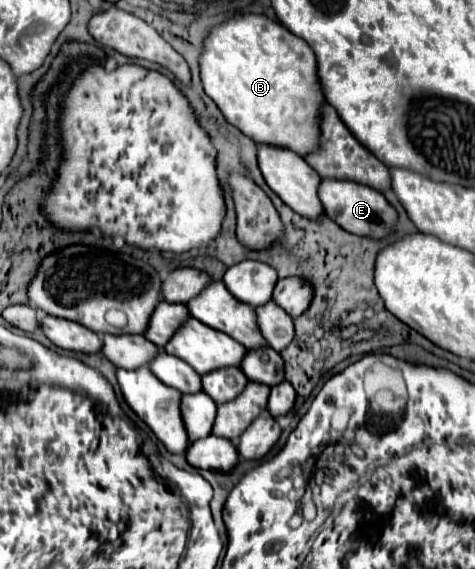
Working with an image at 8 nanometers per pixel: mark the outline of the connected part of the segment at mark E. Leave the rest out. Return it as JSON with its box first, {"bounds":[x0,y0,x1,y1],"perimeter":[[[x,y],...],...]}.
{"bounds":[318,178,396,238],"perimeter":[[[322,178],[318,186],[318,198],[324,206],[324,212],[330,220],[352,234],[372,234],[372,238],[382,238],[392,232],[396,224],[396,210],[386,202],[386,198],[364,184],[352,180],[336,180],[336,178]]]}

